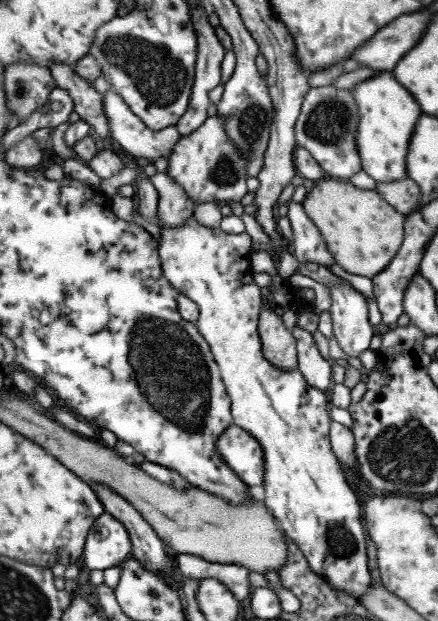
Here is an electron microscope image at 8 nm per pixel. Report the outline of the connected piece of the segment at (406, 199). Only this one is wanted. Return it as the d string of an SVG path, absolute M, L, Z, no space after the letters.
M404 177L402 181L376 185L376 193L380 193L402 215L408 215L408 213L412 213L414 209L420 207L422 193L416 187L416 183L410 181L408 177Z

